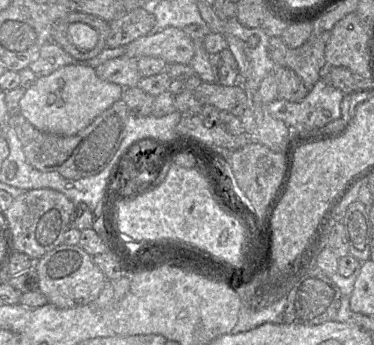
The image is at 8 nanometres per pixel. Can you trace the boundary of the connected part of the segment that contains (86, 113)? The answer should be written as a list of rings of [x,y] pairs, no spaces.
[[[72,63],[50,75],[37,77],[20,100],[20,113],[37,129],[57,135],[75,135],[100,113],[122,98],[124,88],[102,80],[87,63]]]

